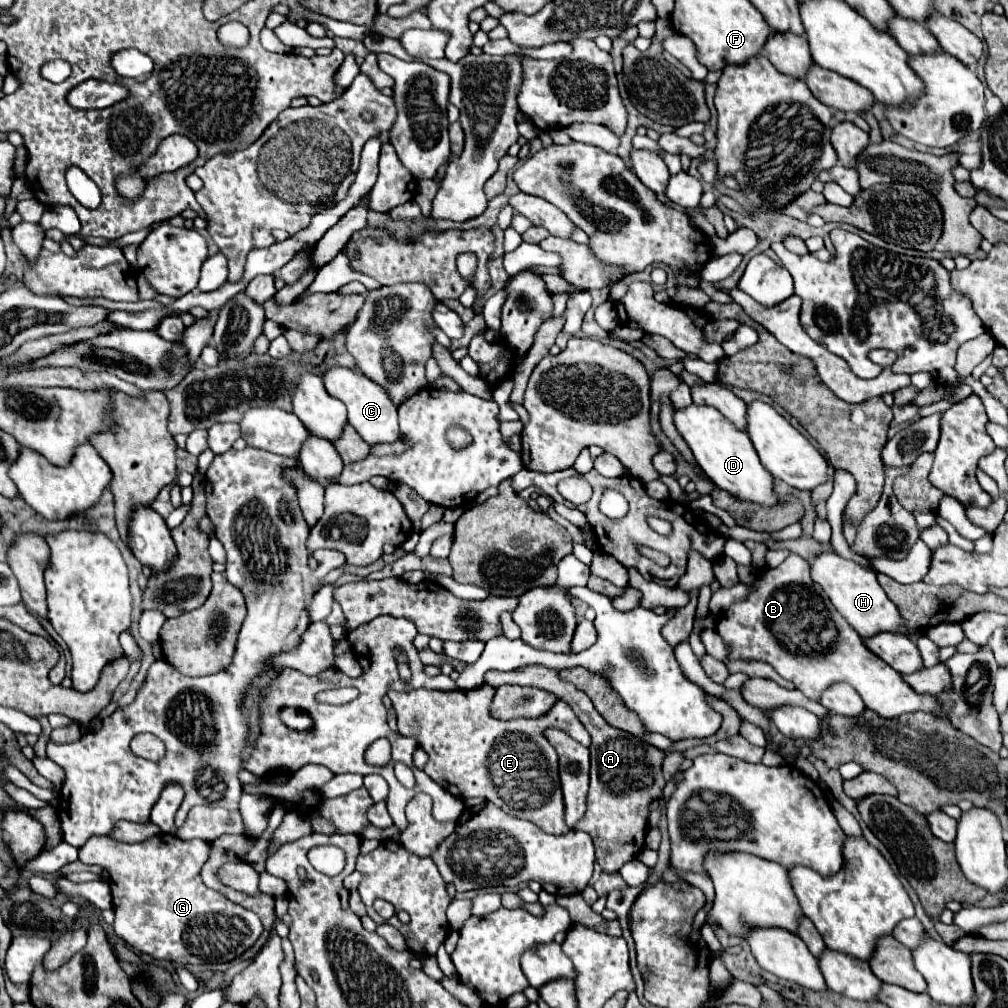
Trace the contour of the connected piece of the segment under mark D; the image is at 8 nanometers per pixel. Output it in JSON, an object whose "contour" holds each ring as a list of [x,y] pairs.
{"contour":[[[692,404],[684,410],[676,410],[674,424],[682,438],[688,442],[690,450],[694,452],[694,458],[700,464],[700,468],[720,490],[732,494],[742,502],[752,502],[764,508],[778,504],[778,496],[774,492],[774,478],[762,466],[748,434],[734,428],[734,424],[728,418],[724,418],[716,408]]]}

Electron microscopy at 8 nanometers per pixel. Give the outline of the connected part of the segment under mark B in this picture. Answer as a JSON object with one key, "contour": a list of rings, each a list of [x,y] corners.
{"contour":[[[790,554],[778,568],[766,568],[760,574],[756,592],[748,600],[732,604],[716,624],[716,632],[722,636],[728,648],[728,660],[764,660],[774,666],[774,670],[788,682],[792,682],[806,698],[816,700],[820,694],[836,682],[850,684],[864,700],[868,710],[874,710],[882,718],[898,718],[908,712],[930,712],[932,716],[948,718],[944,704],[930,694],[918,694],[908,682],[902,680],[902,674],[890,668],[874,652],[866,650],[862,636],[838,614],[834,604],[826,598],[826,592],[810,578],[810,564],[798,554]]]}

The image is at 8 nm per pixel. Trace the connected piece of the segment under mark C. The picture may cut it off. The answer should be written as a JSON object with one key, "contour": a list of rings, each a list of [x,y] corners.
{"contour":[[[330,368],[324,374],[324,386],[330,396],[342,400],[348,408],[348,422],[356,428],[356,432],[368,442],[368,444],[382,444],[382,442],[396,442],[400,438],[398,430],[398,416],[392,400],[388,394],[368,380],[364,374],[348,370],[348,368]]]}

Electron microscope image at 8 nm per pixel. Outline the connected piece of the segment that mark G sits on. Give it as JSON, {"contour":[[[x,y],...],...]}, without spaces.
{"contour":[[[158,834],[138,844],[126,844],[112,838],[92,836],[80,848],[82,862],[94,862],[110,870],[112,908],[116,914],[114,932],[126,944],[142,954],[150,954],[156,960],[170,960],[180,964],[224,964],[242,956],[262,934],[260,918],[230,902],[216,890],[202,884],[200,866],[208,858],[208,842],[204,840],[180,840],[170,834]]]}

